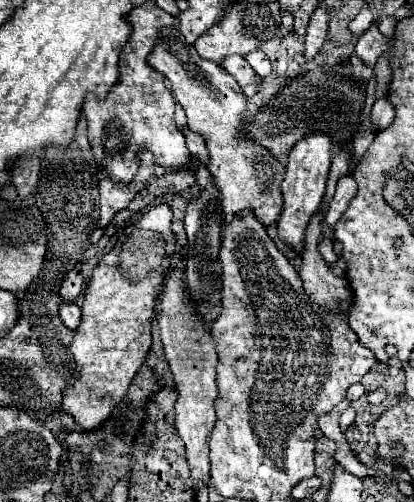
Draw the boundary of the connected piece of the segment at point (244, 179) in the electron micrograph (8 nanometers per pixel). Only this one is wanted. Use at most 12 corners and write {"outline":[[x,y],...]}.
{"outline":[[164,26],[146,62],[208,144],[226,224],[282,212],[284,166],[244,138],[246,96]]}

